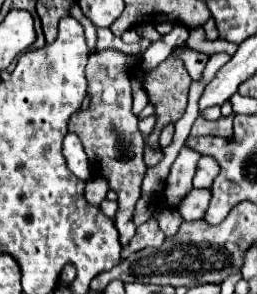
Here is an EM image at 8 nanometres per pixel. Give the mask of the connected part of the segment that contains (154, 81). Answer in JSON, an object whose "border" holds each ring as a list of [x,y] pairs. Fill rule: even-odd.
{"border":[[[169,55],[153,71],[147,71],[143,77],[143,89],[149,103],[155,107],[157,123],[153,131],[145,137],[145,145],[159,149],[159,133],[165,125],[181,119],[187,107],[187,93],[191,87],[191,77],[183,61],[175,55]]]}

